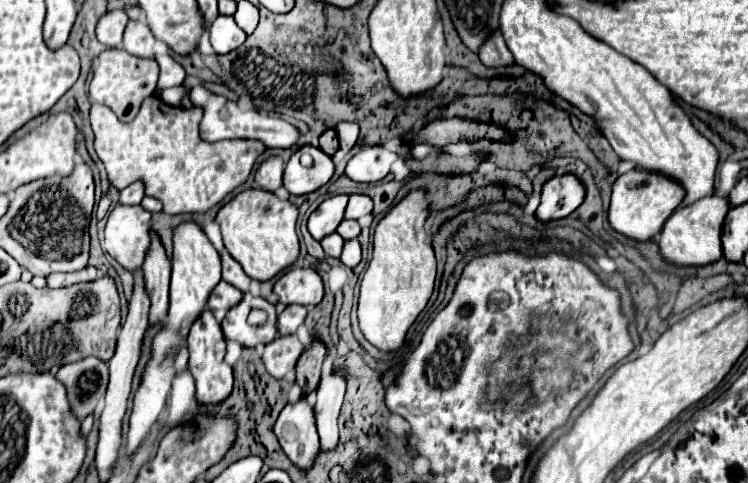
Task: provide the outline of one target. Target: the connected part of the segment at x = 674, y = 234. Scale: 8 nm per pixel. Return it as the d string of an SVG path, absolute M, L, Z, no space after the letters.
M716 192L710 196L704 196L688 206L682 206L676 210L664 224L660 232L660 252L668 262L674 264L688 264L688 266L700 266L716 262L722 256L722 224L730 210L728 198L718 196Z

